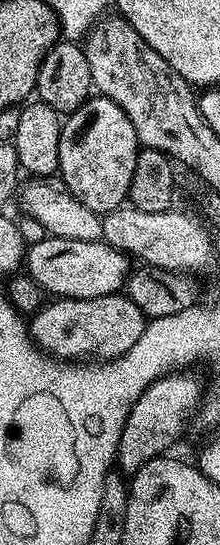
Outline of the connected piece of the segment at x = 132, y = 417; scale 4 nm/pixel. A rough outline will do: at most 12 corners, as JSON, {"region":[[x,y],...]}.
{"region":[[160,376],[128,411],[116,465],[133,475],[169,454],[204,385]]}

